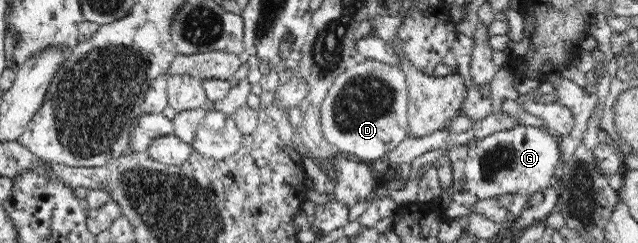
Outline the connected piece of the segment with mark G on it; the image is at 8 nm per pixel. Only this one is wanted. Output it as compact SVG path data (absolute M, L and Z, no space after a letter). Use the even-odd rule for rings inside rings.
M528 120L515 126L512 130L503 130L486 136L486 138L469 140L465 144L454 144L445 151L452 167L452 195L451 202L445 210L448 220L458 220L475 212L475 204L480 199L497 199L499 195L506 193L518 193L531 195L543 191L555 184L557 164L560 162L559 141L557 136L548 129L542 128L539 123Z

